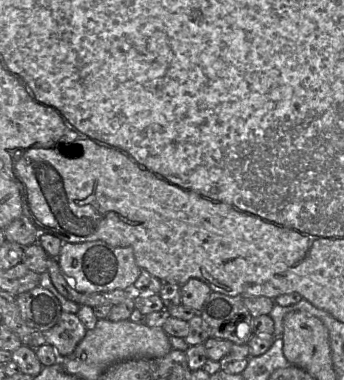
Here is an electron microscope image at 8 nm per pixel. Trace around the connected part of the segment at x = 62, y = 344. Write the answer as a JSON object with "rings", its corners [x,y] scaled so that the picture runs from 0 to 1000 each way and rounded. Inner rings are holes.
{"rings":[[[180,821],[163,855],[140,871],[93,874],[87,911],[137,908],[157,916],[169,947],[198,939],[241,895],[250,866],[221,826]]]}

